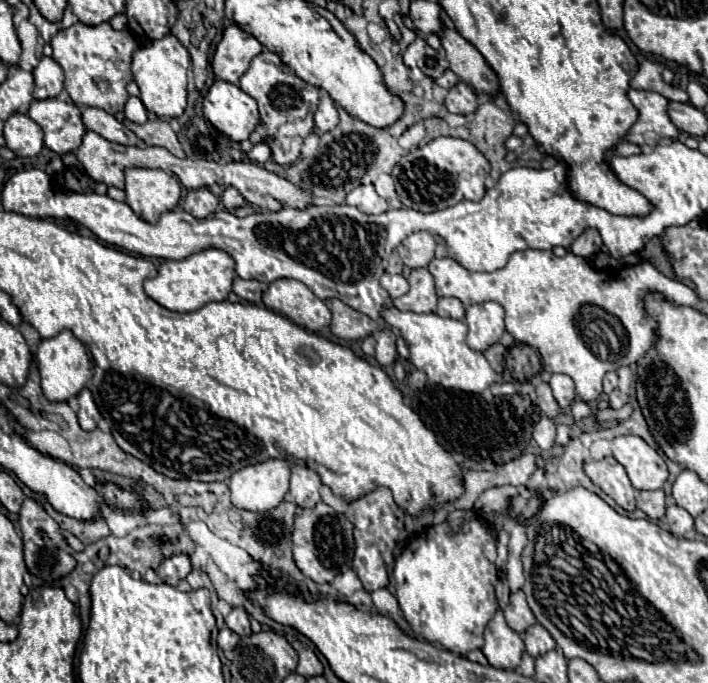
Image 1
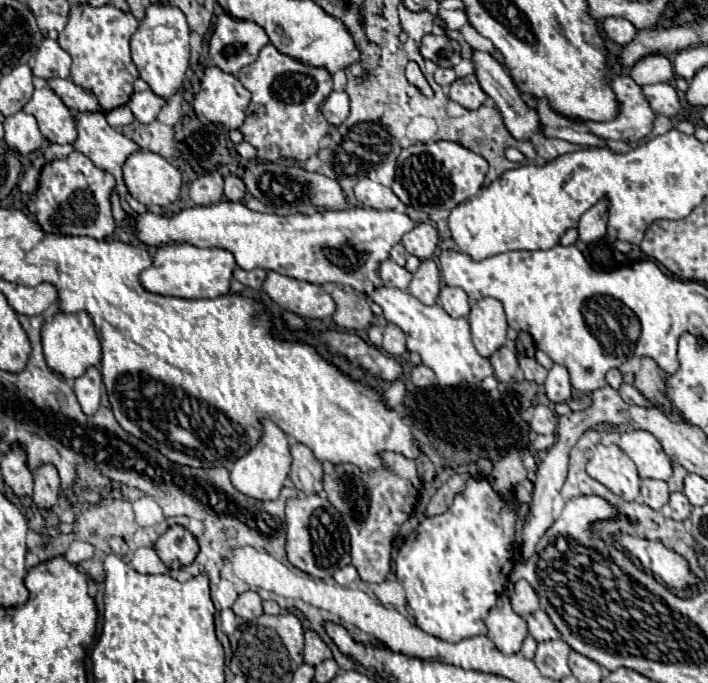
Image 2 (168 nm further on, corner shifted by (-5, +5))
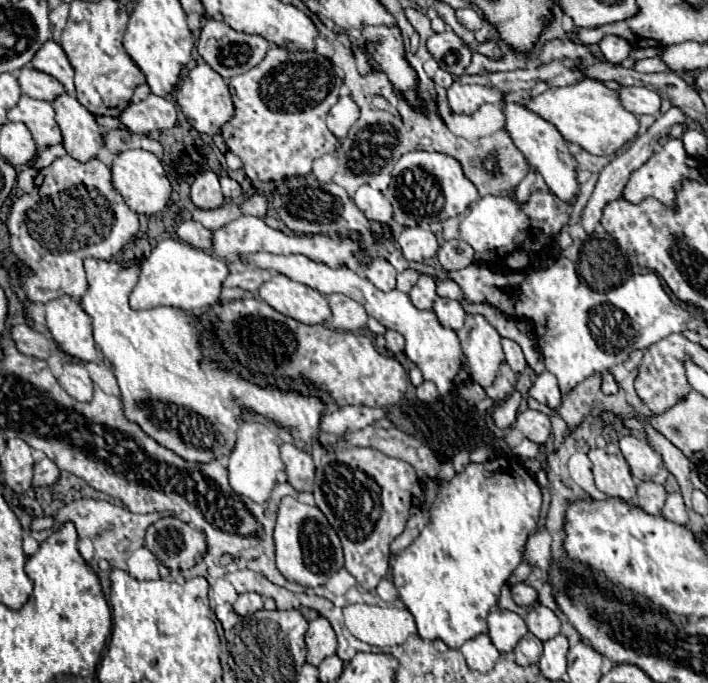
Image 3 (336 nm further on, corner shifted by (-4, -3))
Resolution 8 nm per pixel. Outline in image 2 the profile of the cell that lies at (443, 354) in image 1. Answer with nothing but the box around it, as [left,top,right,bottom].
[369,287,493,385]

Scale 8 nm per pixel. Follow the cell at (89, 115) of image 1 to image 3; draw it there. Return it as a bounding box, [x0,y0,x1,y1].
[16,67,64,101]

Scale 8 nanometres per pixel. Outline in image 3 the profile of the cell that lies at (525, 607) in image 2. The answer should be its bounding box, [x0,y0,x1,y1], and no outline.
[512,583,536,605]

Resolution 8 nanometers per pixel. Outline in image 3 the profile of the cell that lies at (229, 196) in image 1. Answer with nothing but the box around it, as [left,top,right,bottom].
[220,175,242,199]

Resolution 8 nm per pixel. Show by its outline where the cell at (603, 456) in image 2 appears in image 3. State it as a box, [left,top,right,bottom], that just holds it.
[588,443,636,501]

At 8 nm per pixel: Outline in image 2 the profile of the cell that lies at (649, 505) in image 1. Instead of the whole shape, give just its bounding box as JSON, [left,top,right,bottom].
[641,479,669,511]

